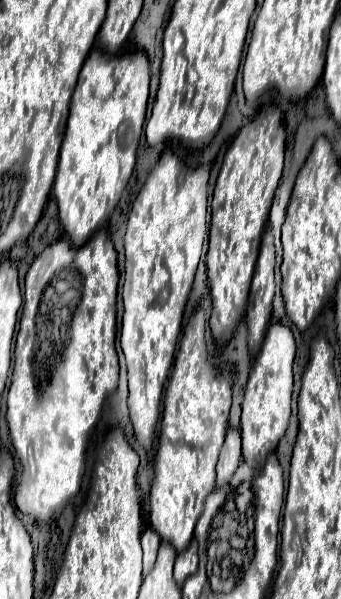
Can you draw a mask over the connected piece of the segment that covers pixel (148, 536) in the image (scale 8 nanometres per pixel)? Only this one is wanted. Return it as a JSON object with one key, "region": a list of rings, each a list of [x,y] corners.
{"region":[[[147,527],[145,533],[141,535],[141,547],[143,547],[143,577],[153,569],[155,565],[155,557],[157,557],[157,549],[159,549],[159,535]]]}

